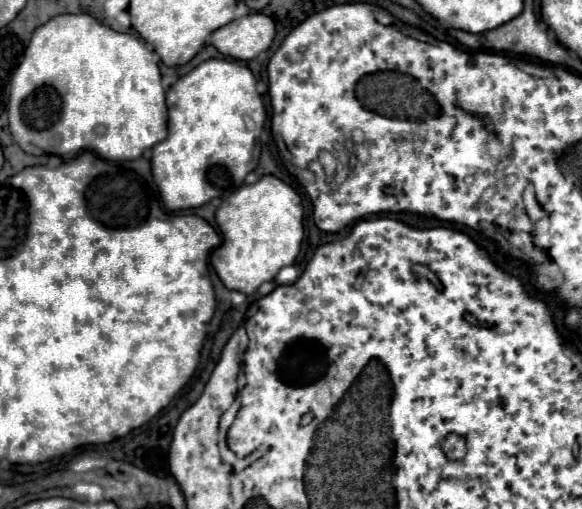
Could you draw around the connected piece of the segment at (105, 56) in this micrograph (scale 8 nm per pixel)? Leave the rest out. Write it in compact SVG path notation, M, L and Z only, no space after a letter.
M82 12L82 14L62 14L62 16L54 16L52 20L48 20L44 26L36 28L32 34L32 40L25 48L23 57L17 68L12 74L10 81L10 93L7 103L7 114L9 120L9 129L12 132L12 138L16 140L16 144L26 152L26 154L34 154L34 156L42 156L46 154L56 154L64 160L72 160L76 154L90 150L94 154L98 154L104 160L136 160L142 156L144 150L152 148L154 144L158 144L160 140L164 140L164 136L168 136L168 108L166 108L166 92L162 88L160 82L160 68L154 62L154 54L152 50L146 46L146 42L134 34L124 34L124 32L116 32L106 24L100 24L96 18L92 18L90 14Z

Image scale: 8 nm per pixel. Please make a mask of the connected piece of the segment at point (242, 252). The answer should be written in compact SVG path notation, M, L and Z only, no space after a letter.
M262 176L256 184L242 186L238 192L234 192L228 200L222 202L222 206L216 212L216 222L222 230L222 244L216 248L210 256L210 264L216 270L222 284L230 290L238 290L244 294L254 294L260 284L274 280L280 268L294 264L300 244L304 238L304 226L302 226L302 200L296 194L294 188L284 184L276 176Z

